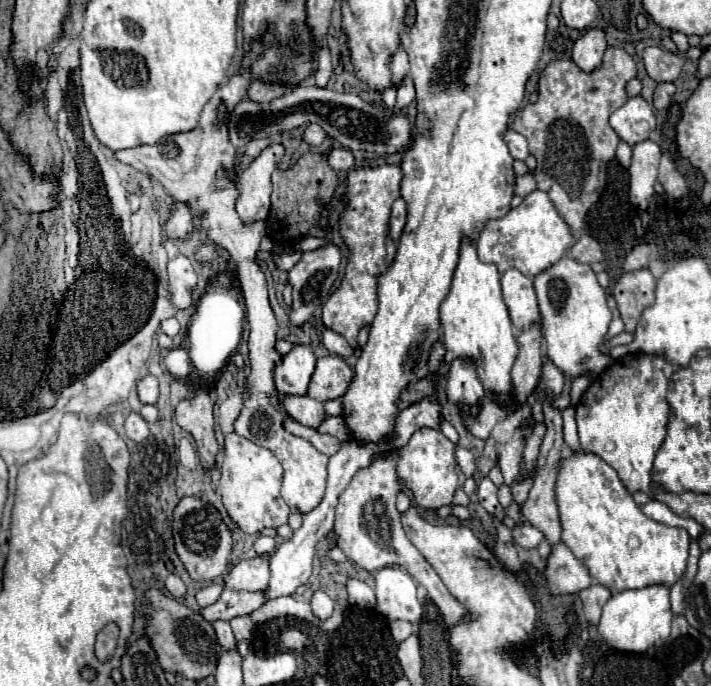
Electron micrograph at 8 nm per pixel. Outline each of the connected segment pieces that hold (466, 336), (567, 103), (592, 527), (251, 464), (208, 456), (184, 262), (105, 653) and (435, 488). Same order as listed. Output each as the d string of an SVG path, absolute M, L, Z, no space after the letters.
M462 238L460 258L454 270L450 294L440 306L440 322L444 328L444 346L446 346L446 364L454 358L470 358L476 362L480 382L490 390L502 404L510 400L512 380L510 368L518 354L516 334L510 322L508 308L500 290L500 272L496 264L486 264L478 260L476 242Z
M608 48L594 72L582 72L574 60L552 60L540 72L538 100L518 110L512 120L512 130L528 140L530 154L538 162L534 170L538 190L548 192L576 236L584 226L586 212L604 190L608 162L620 142L610 128L610 114L628 100L626 84L632 78L636 78L636 62L624 48Z
M574 452L558 466L556 500L562 522L562 542L580 558L592 578L612 590L644 588L652 584L672 586L686 570L690 536L684 528L672 528L648 518L632 500L618 472L600 456Z
M236 432L226 434L224 458L220 464L220 492L222 502L238 528L246 534L258 534L264 528L278 528L288 522L290 508L280 496L282 488L282 464L268 448L238 436Z
M206 386L196 390L196 396L190 400L182 400L176 406L176 422L182 430L192 434L200 462L206 470L212 470L218 462L218 442L214 434L214 416L212 416L212 400Z
M178 254L168 262L168 282L170 282L172 306L176 310L190 308L192 292L196 288L196 270L184 254Z
M108 624L106 628L100 630L96 638L96 658L100 662L108 662L116 652L116 644L118 644L118 626Z
M420 428L412 434L410 442L398 454L398 474L404 480L404 488L412 494L414 502L422 508L438 510L440 506L452 504L458 488L458 464L454 458L454 444L438 430Z

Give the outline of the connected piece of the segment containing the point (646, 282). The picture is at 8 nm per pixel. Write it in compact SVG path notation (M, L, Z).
M648 268L624 272L614 284L612 296L626 324L626 332L634 332L642 310L654 302L654 288L656 278Z

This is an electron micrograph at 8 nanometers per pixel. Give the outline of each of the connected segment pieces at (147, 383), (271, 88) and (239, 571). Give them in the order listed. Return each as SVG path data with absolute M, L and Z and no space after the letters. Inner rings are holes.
M146 374L140 382L138 382L138 398L142 404L156 404L160 394L158 388L158 380L152 374Z
M254 80L248 88L248 98L254 102L270 102L286 92L288 88L284 84L266 84L264 80Z
M256 556L238 562L230 572L226 586L232 590L264 590L270 580L270 562L266 556Z

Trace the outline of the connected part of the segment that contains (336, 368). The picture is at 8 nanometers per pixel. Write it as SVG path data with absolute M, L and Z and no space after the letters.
M324 356L316 364L308 396L318 402L340 398L346 392L350 380L352 380L352 370L340 356Z

